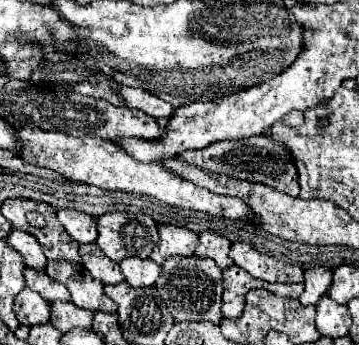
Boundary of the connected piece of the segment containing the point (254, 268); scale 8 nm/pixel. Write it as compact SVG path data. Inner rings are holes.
M233 242L229 256L231 260L241 266L245 272L249 272L255 278L261 278L265 282L283 282L283 284L293 284L293 282L303 282L303 272L299 266L285 264L273 254L261 254L255 246L245 248L249 242Z

